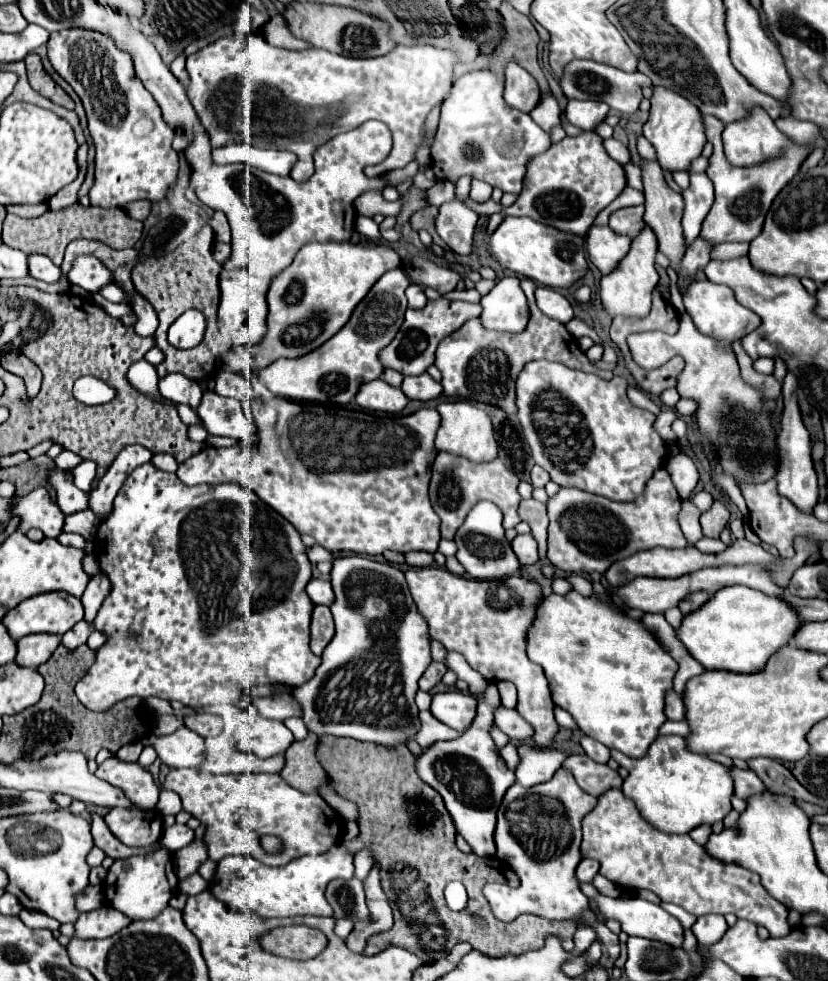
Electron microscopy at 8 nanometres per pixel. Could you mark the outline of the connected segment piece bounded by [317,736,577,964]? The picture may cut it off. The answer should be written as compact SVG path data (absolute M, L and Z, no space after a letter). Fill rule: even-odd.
M323 736L319 740L317 758L327 772L327 778L333 778L333 790L337 790L341 798L357 802L357 824L361 834L355 840L345 842L345 846L353 854L363 848L373 850L381 868L383 890L391 896L395 924L391 930L367 940L363 950L365 956L373 956L393 944L417 954L425 964L431 964L447 956L457 942L469 942L475 950L487 956L507 956L539 950L547 936L557 936L567 952L573 948L573 934L577 930L573 922L551 922L531 914L521 914L509 924L494 918L483 896L483 886L497 882L517 887L520 883L518 876L497 860L463 854L455 846L455 826L443 798L431 786L421 782L415 770L417 758L407 746L385 748L353 738ZM449 880L461 880L467 888L469 906L463 912L447 908L443 890ZM473 914L481 916L485 924L477 924Z

